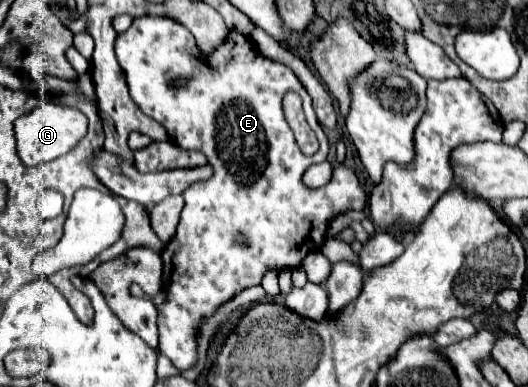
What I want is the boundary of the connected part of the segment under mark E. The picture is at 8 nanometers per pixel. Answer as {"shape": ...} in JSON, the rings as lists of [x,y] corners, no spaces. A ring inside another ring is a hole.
{"shape":[[[141,16],[141,18],[135,18],[135,20],[133,20],[133,24],[129,26],[129,30],[125,30],[123,34],[117,36],[115,54],[117,54],[119,66],[125,70],[127,84],[129,84],[129,94],[131,94],[131,98],[135,100],[135,104],[137,104],[147,116],[151,116],[153,120],[161,122],[161,124],[167,128],[169,138],[175,140],[181,148],[201,150],[201,152],[207,156],[209,164],[213,166],[213,178],[203,180],[203,182],[197,182],[197,184],[191,184],[191,186],[183,192],[185,208],[183,208],[183,212],[181,212],[181,220],[179,220],[179,224],[177,224],[177,232],[175,232],[175,236],[171,238],[171,242],[165,244],[165,248],[163,248],[163,252],[161,252],[165,302],[161,302],[161,304],[157,306],[157,312],[159,312],[159,320],[157,320],[157,322],[159,322],[159,348],[161,348],[161,352],[165,352],[165,356],[169,356],[169,360],[171,360],[179,370],[187,370],[187,368],[193,368],[193,366],[197,364],[197,334],[199,334],[199,328],[201,328],[201,324],[203,324],[205,318],[213,316],[213,312],[215,312],[219,306],[223,306],[225,302],[229,302],[231,298],[235,298],[235,296],[237,296],[239,292],[243,292],[245,288],[259,286],[267,270],[277,270],[277,272],[281,272],[281,270],[287,270],[287,268],[289,268],[289,270],[299,268],[301,262],[303,262],[303,258],[305,258],[305,254],[309,254],[311,250],[319,250],[319,248],[323,246],[325,234],[327,234],[327,228],[329,228],[329,222],[331,222],[333,218],[341,216],[341,214],[347,214],[349,210],[363,210],[365,204],[367,204],[367,194],[365,194],[363,186],[359,184],[355,172],[353,172],[349,166],[343,166],[343,164],[333,166],[333,176],[331,176],[331,180],[329,180],[325,186],[321,186],[321,188],[307,188],[307,186],[301,182],[301,176],[303,176],[303,172],[307,170],[307,166],[321,163],[327,159],[329,153],[327,136],[325,136],[322,126],[319,126],[317,116],[315,116],[315,112],[313,112],[313,108],[311,108],[311,98],[309,98],[309,94],[305,92],[305,88],[301,86],[301,82],[297,80],[297,76],[295,76],[287,66],[283,66],[283,64],[279,64],[279,62],[273,62],[273,60],[265,58],[263,54],[259,54],[257,46],[251,42],[251,38],[247,38],[247,36],[243,36],[243,34],[239,34],[239,32],[231,32],[231,34],[227,36],[225,44],[219,46],[219,50],[215,50],[213,54],[205,56],[205,54],[197,48],[193,34],[191,34],[183,24],[175,22],[173,18]],[[177,76],[191,76],[191,80],[189,80],[189,84],[187,84],[185,88],[173,88],[171,82],[173,82]],[[289,90],[297,92],[297,94],[303,98],[303,108],[305,108],[307,122],[309,122],[309,126],[311,126],[311,128],[315,130],[315,134],[317,134],[319,150],[316,154],[313,154],[313,156],[305,156],[305,154],[299,150],[299,146],[297,146],[297,142],[295,142],[295,138],[293,138],[293,132],[291,132],[291,128],[289,128],[289,124],[287,124],[287,120],[285,120],[285,116],[283,116],[281,100],[283,100],[285,92],[289,92]]]}

